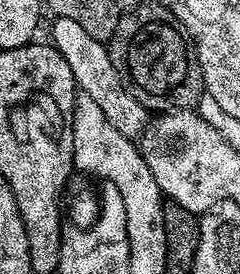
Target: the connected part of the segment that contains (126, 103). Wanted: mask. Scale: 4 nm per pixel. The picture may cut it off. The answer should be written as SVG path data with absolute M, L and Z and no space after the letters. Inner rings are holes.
M56 17L54 21L50 41L55 49L61 52L61 56L65 56L65 64L73 71L76 87L83 94L92 97L101 112L105 112L113 128L117 128L117 132L129 139L138 139L149 121L149 111L124 88L122 76L117 72L117 68L113 68L110 49L93 36L89 36L89 32L81 28L81 24L60 17Z

